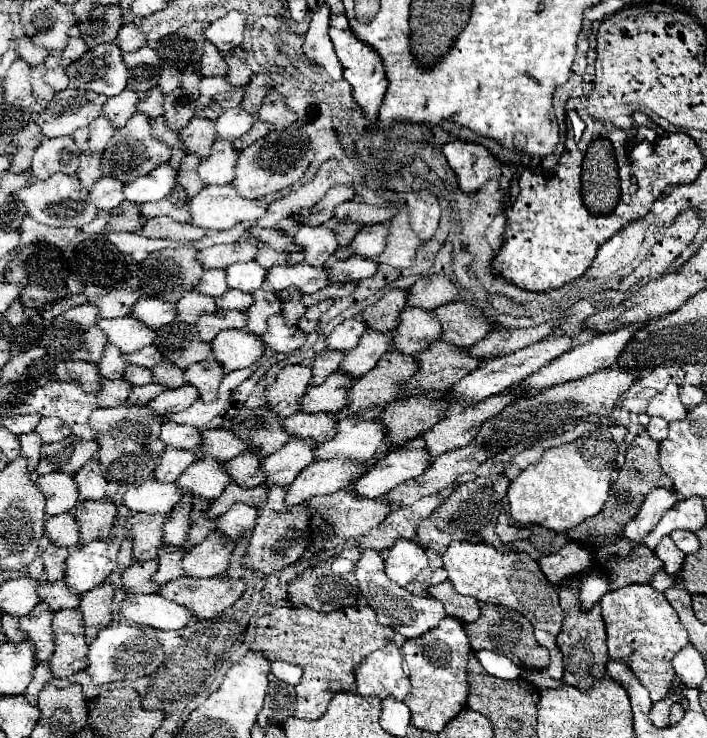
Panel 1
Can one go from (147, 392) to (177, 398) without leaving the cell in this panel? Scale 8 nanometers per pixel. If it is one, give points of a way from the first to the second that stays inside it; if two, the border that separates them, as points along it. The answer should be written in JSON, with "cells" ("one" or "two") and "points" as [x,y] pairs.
{"cells":"two","points":[[149,404],[151,401],[153,401],[155,397],[157,397],[157,395],[160,395],[161,393],[163,393],[163,391],[166,391],[168,388]]}

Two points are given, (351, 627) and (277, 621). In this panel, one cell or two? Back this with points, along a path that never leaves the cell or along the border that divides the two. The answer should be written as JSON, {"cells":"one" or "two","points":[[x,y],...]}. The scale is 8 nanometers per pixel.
{"cells":"one","points":[[350,627],[314,632]]}

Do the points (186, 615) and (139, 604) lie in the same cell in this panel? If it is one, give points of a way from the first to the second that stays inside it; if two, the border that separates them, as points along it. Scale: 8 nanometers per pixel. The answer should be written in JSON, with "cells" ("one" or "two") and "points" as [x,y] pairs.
{"cells":"one","points":[[162,615]]}

